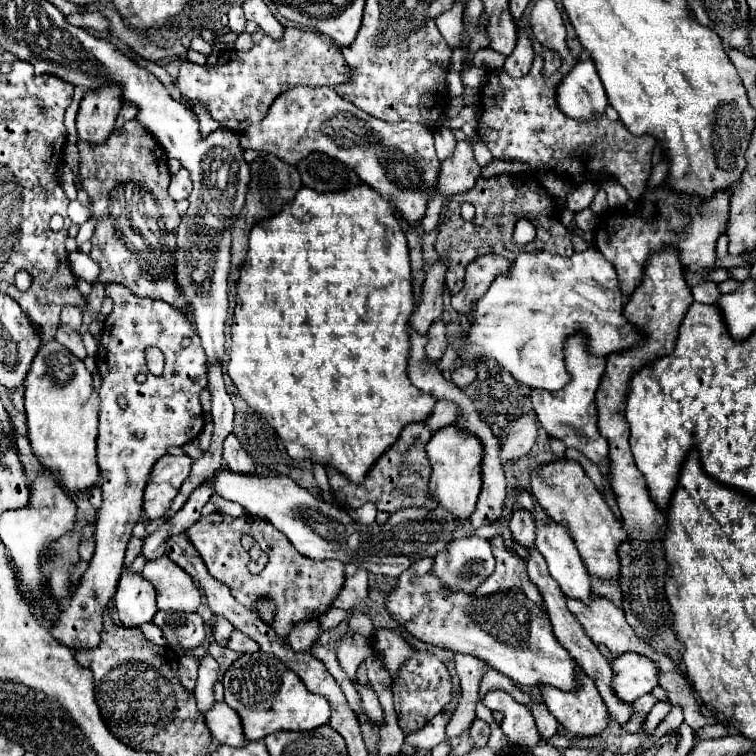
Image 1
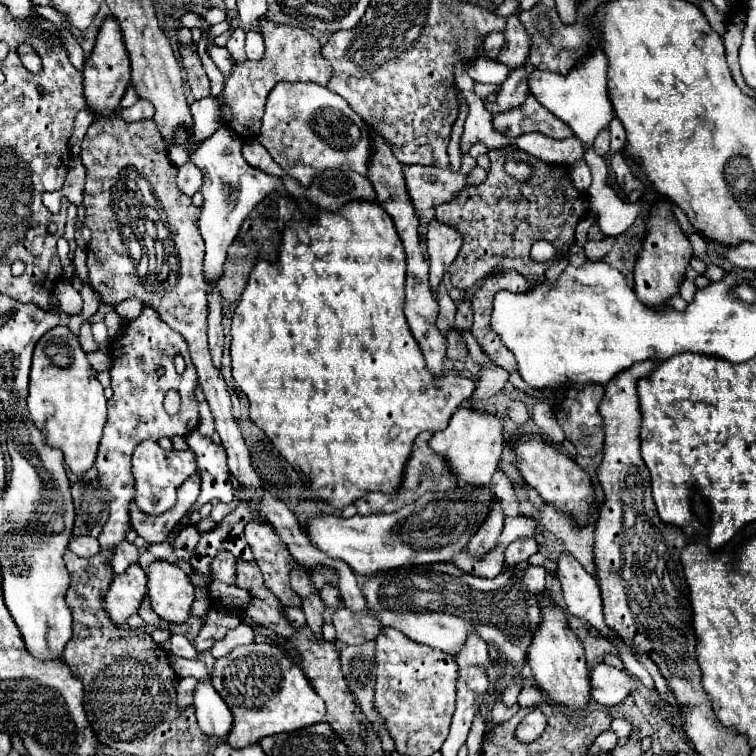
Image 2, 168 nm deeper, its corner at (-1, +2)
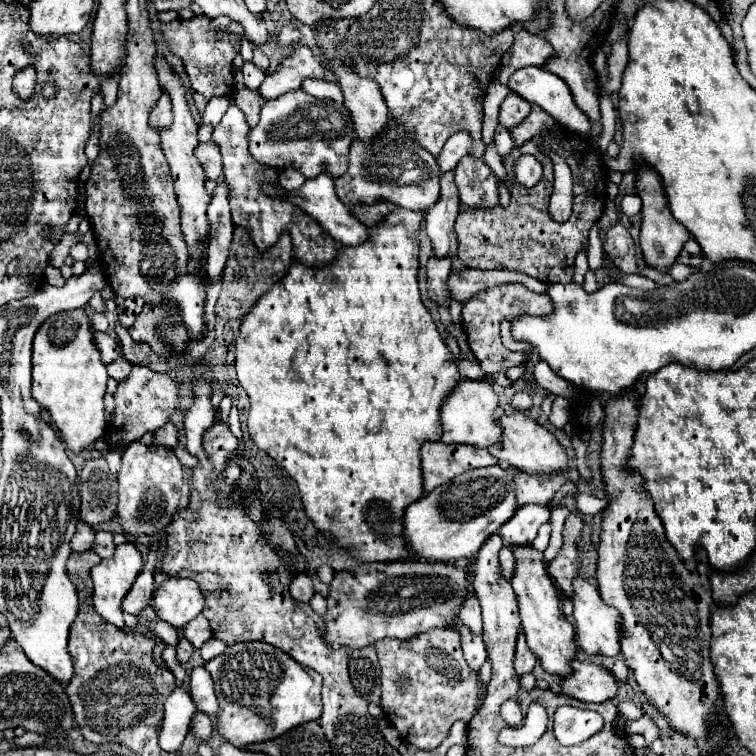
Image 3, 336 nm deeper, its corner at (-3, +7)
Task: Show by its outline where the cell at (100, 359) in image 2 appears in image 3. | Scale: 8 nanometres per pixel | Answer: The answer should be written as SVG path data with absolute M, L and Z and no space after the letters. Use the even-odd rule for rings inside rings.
M118 358L118 360L110 362L106 368L108 368L110 378L114 378L114 380L122 380L122 378L128 376L128 372L130 372L130 362L124 360L124 358Z

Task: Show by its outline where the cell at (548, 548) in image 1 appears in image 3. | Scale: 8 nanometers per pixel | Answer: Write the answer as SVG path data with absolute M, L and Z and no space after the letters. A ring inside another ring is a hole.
M576 576L572 580L574 586L574 620L576 620L576 634L578 644L586 654L604 654L604 656L618 656L620 654L620 616L614 608L606 606L598 594L598 588L590 584L584 576Z

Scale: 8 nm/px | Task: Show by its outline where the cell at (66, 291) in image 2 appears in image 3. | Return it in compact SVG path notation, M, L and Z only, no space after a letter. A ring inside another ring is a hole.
M48 266L48 268L44 270L44 274L46 274L46 282L52 284L52 286L62 286L62 284L66 284L64 276L62 276L60 270L54 268L54 266Z

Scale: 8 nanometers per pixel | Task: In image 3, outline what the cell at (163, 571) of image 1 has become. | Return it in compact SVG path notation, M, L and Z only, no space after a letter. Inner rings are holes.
M168 576L154 592L152 608L160 620L182 628L202 612L204 598L194 580Z

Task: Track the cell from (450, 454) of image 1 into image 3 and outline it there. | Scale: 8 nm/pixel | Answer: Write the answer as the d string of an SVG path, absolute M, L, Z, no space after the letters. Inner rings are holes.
M460 380L452 398L444 402L440 422L444 428L444 444L470 444L476 448L490 448L502 442L502 426L498 424L498 396L492 390L492 384L486 380Z

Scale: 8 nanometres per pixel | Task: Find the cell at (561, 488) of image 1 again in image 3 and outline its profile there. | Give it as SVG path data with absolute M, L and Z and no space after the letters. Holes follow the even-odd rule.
M516 412L512 416L500 416L500 426L504 428L504 440L500 442L500 446L496 444L488 452L496 456L502 464L514 466L526 474L536 474L536 476L552 476L556 472L568 470L566 450L560 446L554 434L550 434L544 426L536 424L534 418L526 416L524 412Z

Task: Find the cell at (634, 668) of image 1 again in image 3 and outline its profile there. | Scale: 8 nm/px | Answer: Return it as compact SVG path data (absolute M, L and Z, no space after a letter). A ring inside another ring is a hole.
M572 662L574 676L562 678L562 690L582 702L604 702L618 694L618 680L602 666L590 662Z

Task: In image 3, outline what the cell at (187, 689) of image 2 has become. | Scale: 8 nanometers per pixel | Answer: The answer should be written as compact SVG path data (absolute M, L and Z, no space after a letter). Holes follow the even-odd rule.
M178 686L164 704L164 724L160 730L160 748L166 752L176 752L190 728L190 718L194 716L196 706L190 698L188 688Z

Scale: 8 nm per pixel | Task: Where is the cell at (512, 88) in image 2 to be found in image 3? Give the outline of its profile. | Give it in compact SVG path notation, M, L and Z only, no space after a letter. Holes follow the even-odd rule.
M510 92L500 106L500 124L504 124L506 128L514 128L516 124L520 124L520 120L524 120L524 116L528 116L528 112L530 102L516 92Z

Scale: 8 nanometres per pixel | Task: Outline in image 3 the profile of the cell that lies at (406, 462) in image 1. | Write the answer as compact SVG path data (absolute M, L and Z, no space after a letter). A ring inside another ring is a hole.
M424 442L422 444L422 476L424 476L424 494L432 492L436 486L452 480L454 476L480 468L494 466L498 460L490 456L488 450L472 446L450 446L444 442Z

